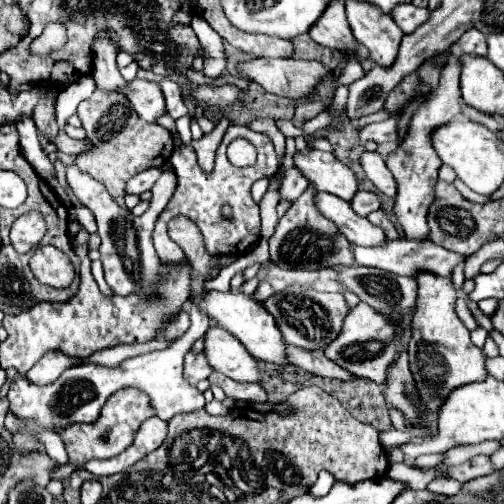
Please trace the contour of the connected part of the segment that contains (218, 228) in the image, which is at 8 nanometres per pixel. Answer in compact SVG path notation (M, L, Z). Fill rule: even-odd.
M230 124L230 128L226 130L226 134L216 150L216 166L210 174L206 174L198 168L196 154L188 146L180 146L178 150L174 150L174 154L170 156L170 162L178 176L178 188L176 188L172 200L168 202L168 208L164 208L164 212L156 220L154 248L160 256L160 260L164 264L174 264L174 266L188 264L188 258L180 252L180 248L176 244L170 244L170 238L168 238L168 222L174 216L186 216L200 228L200 232L204 234L206 252L210 256L242 256L244 252L248 252L258 242L258 234L260 234L260 210L258 210L258 204L250 196L250 186L260 178L276 176L278 166L280 166L280 160L274 152L270 138L250 130L246 126ZM234 138L246 138L258 150L258 160L252 168L236 168L226 158L226 148ZM224 204L232 206L232 220L222 218L220 210Z

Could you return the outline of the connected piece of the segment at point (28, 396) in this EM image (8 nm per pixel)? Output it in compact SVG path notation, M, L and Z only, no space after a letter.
M194 306L188 308L190 314L190 328L188 332L174 340L168 348L140 354L134 358L124 360L118 368L106 368L96 364L79 364L68 368L56 382L46 386L36 386L26 380L26 376L16 376L10 384L8 400L10 410L20 416L24 422L28 418L36 418L42 426L48 430L56 430L58 426L72 424L72 422L92 422L100 414L100 408L104 406L104 400L122 388L136 388L144 392L150 398L150 408L160 420L170 420L176 414L190 414L200 408L204 408L204 396L196 386L190 386L182 378L182 364L186 352L192 348L192 344L204 336L204 332L210 326L210 320Z

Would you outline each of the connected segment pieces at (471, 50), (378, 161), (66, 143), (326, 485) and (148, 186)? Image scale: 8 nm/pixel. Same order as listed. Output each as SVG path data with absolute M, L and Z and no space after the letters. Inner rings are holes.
M470 28L466 30L460 40L458 40L458 46L462 52L466 54L478 54L478 56L486 56L486 36L476 30L476 28Z
M364 152L360 156L360 166L366 174L366 178L388 198L396 196L396 182L390 174L390 170L386 168L386 162L382 160L382 156L378 152Z
M58 134L54 142L56 142L60 152L70 154L70 156L78 156L78 152L82 154L82 152L88 152L92 148L92 144L88 140L72 140L66 134Z
M320 472L316 484L310 488L310 494L312 496L324 496L332 488L332 484L334 484L334 476L330 472Z
M150 168L146 172L140 172L138 176L134 176L130 182L128 182L128 188L126 192L128 194L142 194L146 190L152 190L154 182L160 178L162 174L162 168Z

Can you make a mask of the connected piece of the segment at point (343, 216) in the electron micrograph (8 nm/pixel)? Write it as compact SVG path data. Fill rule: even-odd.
M318 190L314 194L314 206L320 210L322 216L332 220L336 224L336 228L340 228L340 232L344 236L348 236L348 240L352 244L372 246L372 244L382 244L386 240L386 236L380 228L370 224L368 218L360 218L350 208L350 204L346 200L340 200L338 196Z

